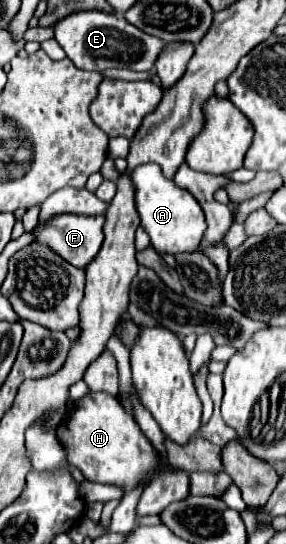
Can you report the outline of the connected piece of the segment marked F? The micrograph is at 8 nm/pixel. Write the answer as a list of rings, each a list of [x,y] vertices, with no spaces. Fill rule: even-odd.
[[[55,214],[47,224],[37,226],[33,230],[33,242],[35,244],[45,244],[53,252],[57,252],[63,260],[73,264],[75,268],[85,268],[99,252],[103,244],[103,224],[105,224],[105,214],[97,216],[85,216],[85,214]]]

